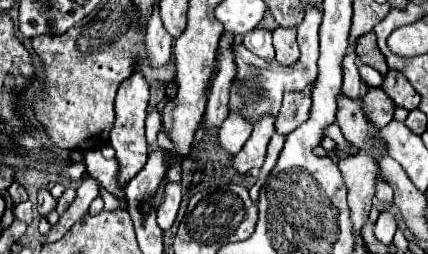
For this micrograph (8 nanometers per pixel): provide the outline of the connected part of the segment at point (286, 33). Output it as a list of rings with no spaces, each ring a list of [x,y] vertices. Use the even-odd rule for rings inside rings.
[[[276,28],[272,32],[274,36],[274,50],[276,50],[276,60],[284,66],[294,64],[300,58],[300,50],[296,44],[296,28]]]

